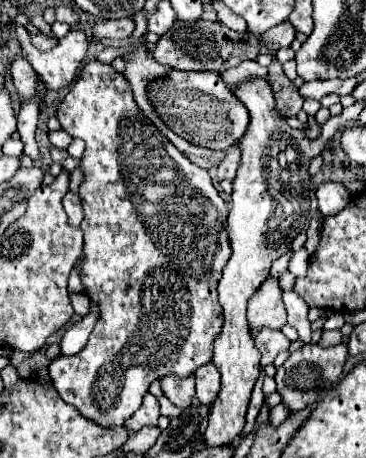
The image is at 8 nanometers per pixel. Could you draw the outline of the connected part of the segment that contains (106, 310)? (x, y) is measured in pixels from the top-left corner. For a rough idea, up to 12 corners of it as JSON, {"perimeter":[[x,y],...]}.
{"perimeter":[[86,62],[80,278],[100,316],[50,362],[124,428],[212,362],[228,204]]}

